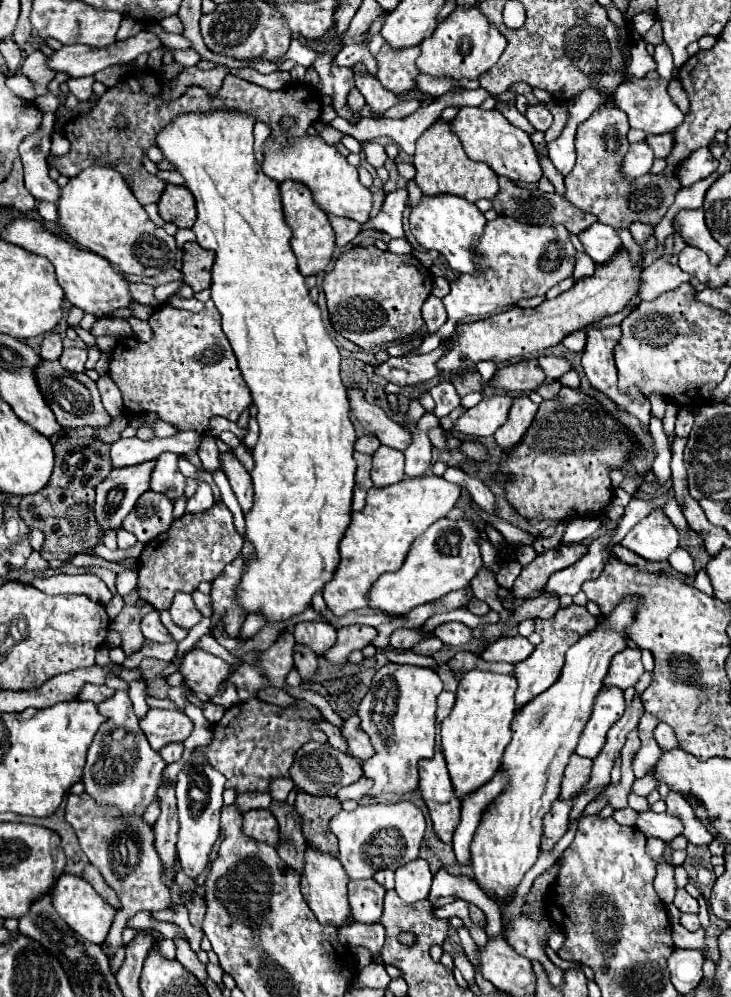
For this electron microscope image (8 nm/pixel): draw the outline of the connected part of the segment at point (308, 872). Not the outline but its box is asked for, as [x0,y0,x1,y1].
[300,848,352,928]

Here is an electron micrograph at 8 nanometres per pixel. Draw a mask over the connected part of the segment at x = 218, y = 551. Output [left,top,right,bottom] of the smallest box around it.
[138,504,244,610]

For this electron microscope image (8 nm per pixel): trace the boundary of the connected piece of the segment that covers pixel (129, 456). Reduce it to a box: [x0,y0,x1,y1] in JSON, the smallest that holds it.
[112,438,174,466]

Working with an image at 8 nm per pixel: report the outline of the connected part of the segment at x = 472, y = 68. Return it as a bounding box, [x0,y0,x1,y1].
[416,6,504,80]

